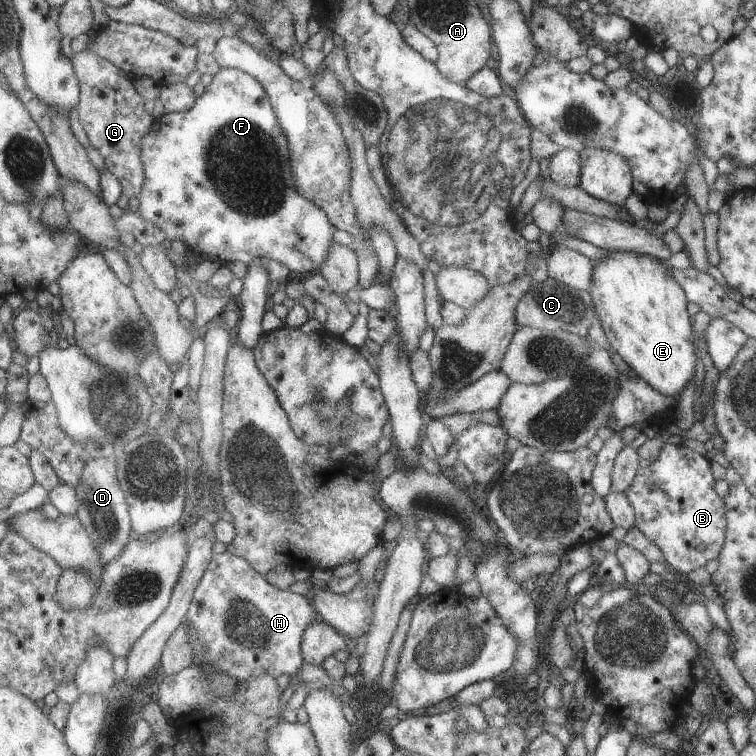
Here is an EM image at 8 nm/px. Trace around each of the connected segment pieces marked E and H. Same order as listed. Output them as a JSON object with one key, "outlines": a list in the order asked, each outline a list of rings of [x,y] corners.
{"outlines":[[[[635,252],[605,254],[603,260],[592,261],[588,293],[609,346],[653,390],[678,399],[679,392],[692,380],[697,364],[683,289],[671,278],[668,265],[661,259]]],[[[229,549],[217,553],[209,564],[207,572],[191,603],[187,621],[199,632],[201,642],[209,654],[209,662],[221,672],[238,680],[251,680],[255,677],[271,674],[277,679],[283,674],[295,678],[301,674],[305,664],[303,656],[303,636],[307,628],[319,617],[310,597],[291,592],[288,588],[279,589],[267,582],[265,576],[255,570],[254,565],[246,558],[231,554]]]]}

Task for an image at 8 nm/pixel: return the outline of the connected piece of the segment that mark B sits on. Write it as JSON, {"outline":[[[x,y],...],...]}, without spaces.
{"outline":[[[665,443],[659,456],[653,460],[639,459],[637,474],[625,496],[634,510],[634,527],[643,533],[663,554],[668,570],[682,579],[695,568],[703,567],[709,560],[718,558],[725,536],[725,506],[713,490],[715,478],[709,466],[710,461],[688,447]]]}

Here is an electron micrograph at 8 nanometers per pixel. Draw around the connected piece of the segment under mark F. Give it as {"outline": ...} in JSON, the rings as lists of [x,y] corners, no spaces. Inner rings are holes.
{"outline":[[[222,67],[221,72],[214,75],[212,83],[205,88],[205,92],[199,96],[197,104],[191,110],[167,113],[163,118],[156,119],[151,132],[143,138],[141,160],[143,160],[147,180],[143,185],[141,196],[138,196],[140,204],[137,211],[141,212],[143,218],[147,218],[147,222],[153,222],[159,228],[163,228],[169,240],[182,240],[188,249],[209,256],[212,260],[218,260],[222,265],[241,261],[248,266],[255,258],[272,259],[284,264],[289,269],[290,275],[313,272],[327,260],[331,252],[331,244],[334,242],[333,236],[338,228],[331,224],[325,210],[298,191],[290,156],[290,140],[279,122],[278,113],[275,112],[266,88],[248,72],[234,67]]]}

